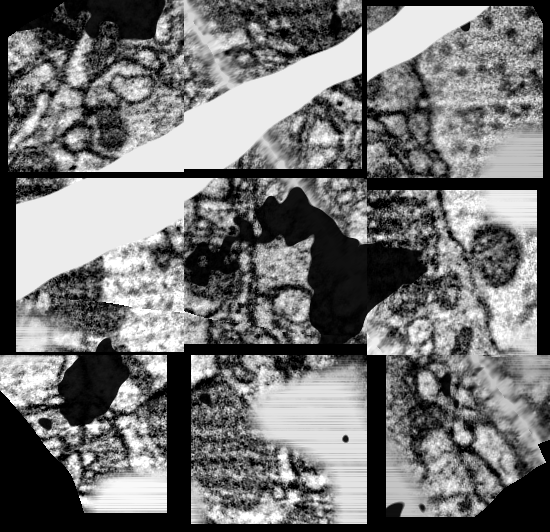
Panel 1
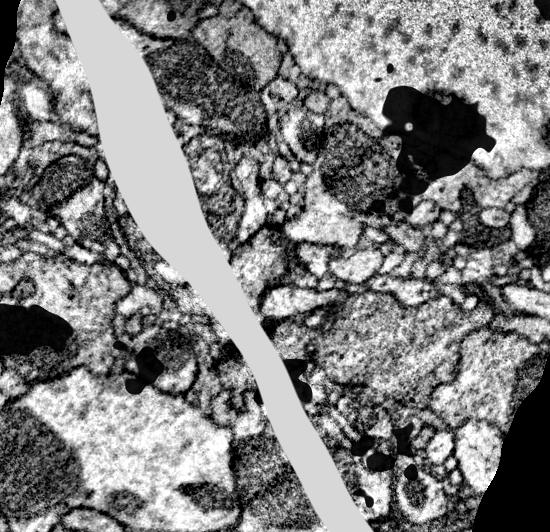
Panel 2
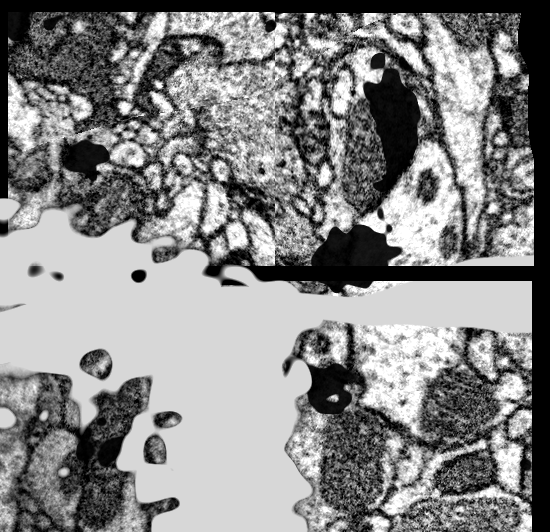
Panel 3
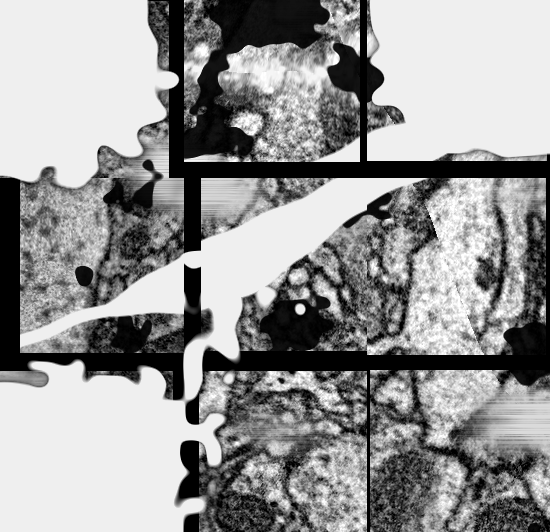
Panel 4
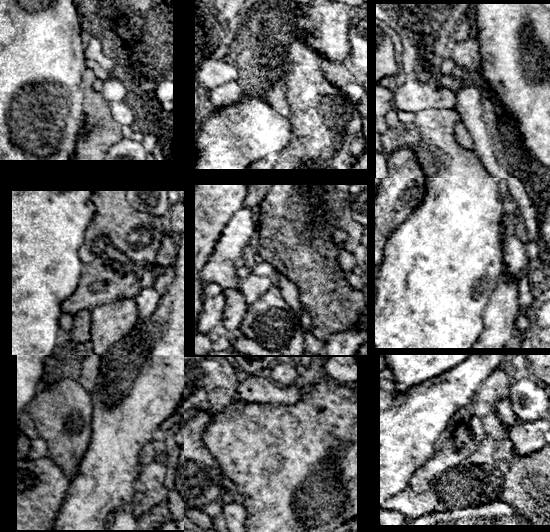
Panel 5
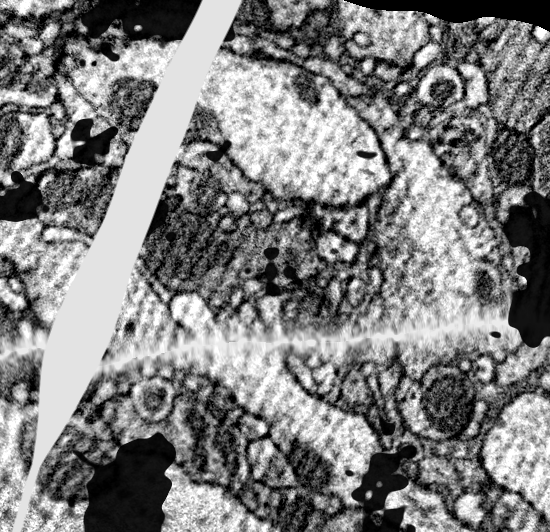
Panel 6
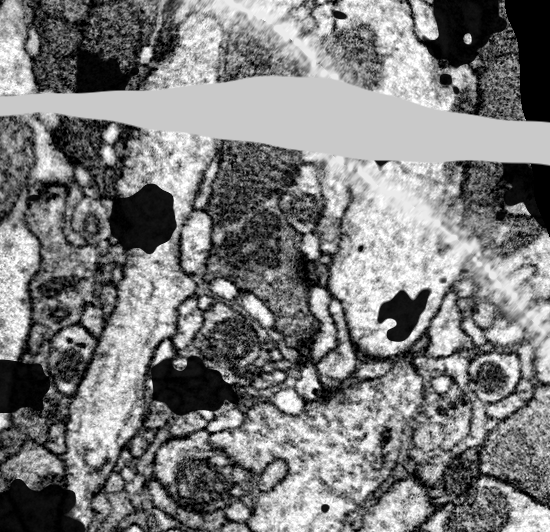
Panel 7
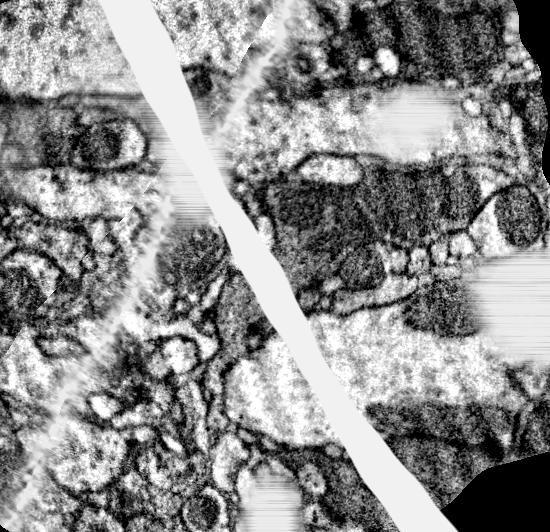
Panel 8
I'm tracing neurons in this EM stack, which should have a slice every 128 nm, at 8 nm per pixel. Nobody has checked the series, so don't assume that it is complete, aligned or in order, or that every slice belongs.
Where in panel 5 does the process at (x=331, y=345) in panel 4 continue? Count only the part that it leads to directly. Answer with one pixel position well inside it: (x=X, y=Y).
(x=271, y=324)

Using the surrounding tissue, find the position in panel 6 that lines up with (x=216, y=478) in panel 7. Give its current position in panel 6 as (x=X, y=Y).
(x=444, y=376)

